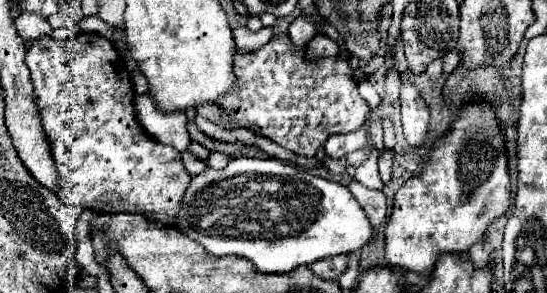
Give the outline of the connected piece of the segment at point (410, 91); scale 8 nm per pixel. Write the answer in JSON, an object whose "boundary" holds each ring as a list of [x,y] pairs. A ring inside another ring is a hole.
{"boundary":[[[411,81],[401,85],[401,115],[403,115],[403,133],[411,145],[421,145],[427,135],[429,125],[429,107],[419,95],[417,87]]]}

